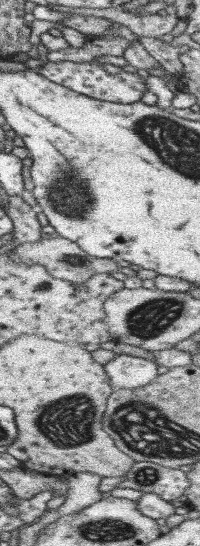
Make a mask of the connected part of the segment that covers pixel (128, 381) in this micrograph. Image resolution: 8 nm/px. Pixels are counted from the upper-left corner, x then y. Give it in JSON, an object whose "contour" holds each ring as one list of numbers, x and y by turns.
{"contour":[[123,349,114,352,114,358,103,368,110,384,116,388,140,388,152,383,157,376,157,365,153,361,129,356]]}

